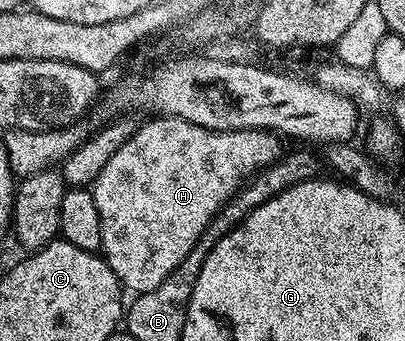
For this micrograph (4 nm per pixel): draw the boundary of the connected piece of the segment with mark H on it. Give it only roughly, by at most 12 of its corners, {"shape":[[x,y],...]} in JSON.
{"shape":[[155,116],[90,187],[102,257],[157,288],[244,181],[269,130]]}

